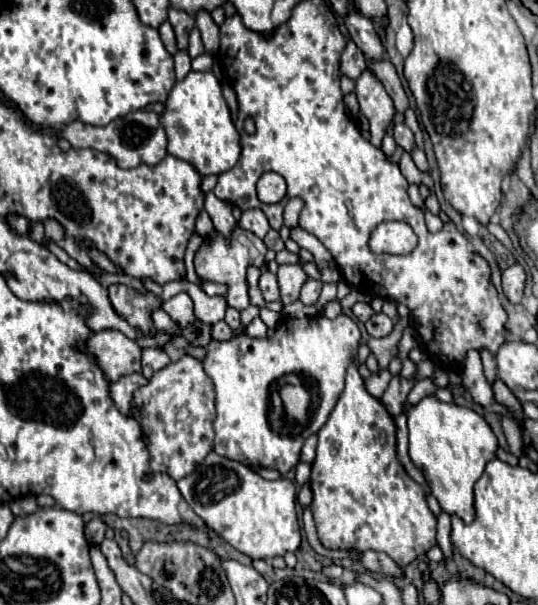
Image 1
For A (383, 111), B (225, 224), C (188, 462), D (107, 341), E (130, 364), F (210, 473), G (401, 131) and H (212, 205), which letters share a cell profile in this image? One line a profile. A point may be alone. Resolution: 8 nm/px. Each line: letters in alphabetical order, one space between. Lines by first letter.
A
B H
C
D E
F
G

